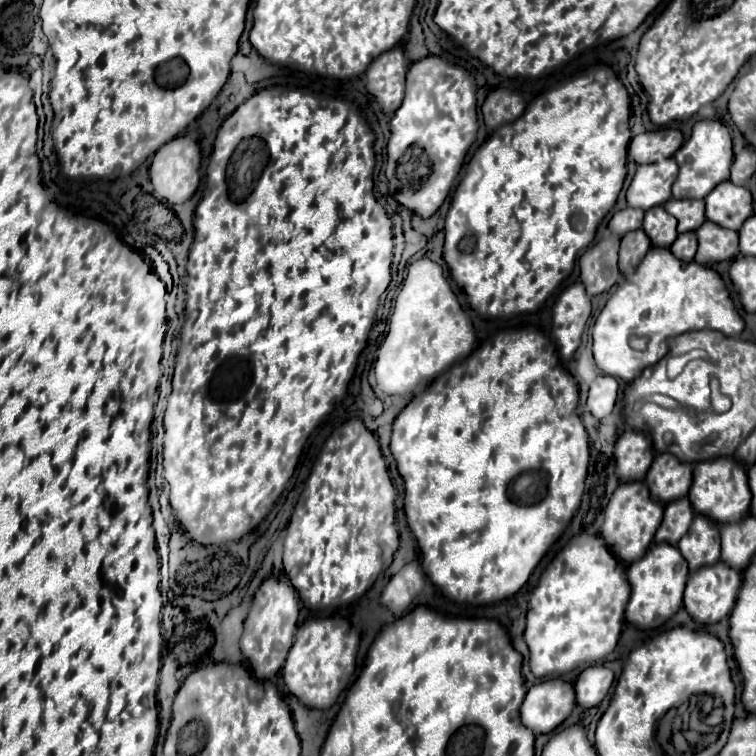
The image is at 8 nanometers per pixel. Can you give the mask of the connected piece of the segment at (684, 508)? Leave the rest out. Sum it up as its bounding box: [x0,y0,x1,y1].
[655,497,695,545]

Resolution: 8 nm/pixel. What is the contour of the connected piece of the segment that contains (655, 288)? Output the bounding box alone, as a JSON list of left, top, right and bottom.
[591,247,745,383]

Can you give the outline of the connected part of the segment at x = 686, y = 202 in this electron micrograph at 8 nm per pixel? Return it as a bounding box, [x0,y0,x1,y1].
[665,199,705,233]

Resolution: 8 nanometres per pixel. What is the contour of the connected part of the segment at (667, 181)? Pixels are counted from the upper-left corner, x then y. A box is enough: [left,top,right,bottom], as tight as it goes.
[627,157,679,209]

